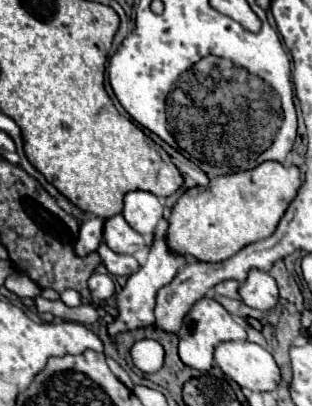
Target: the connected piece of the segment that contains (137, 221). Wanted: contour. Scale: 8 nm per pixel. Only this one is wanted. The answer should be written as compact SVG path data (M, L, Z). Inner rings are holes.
M130 191L124 197L124 219L132 229L142 235L152 235L158 221L163 218L164 205L148 191Z

